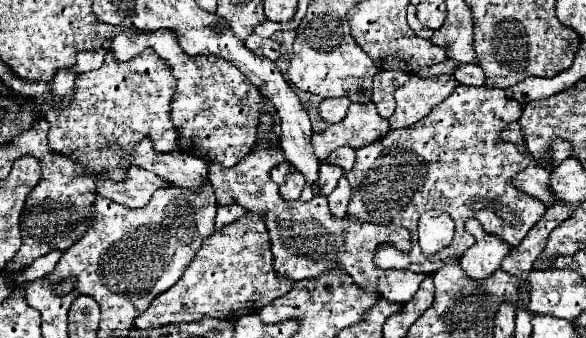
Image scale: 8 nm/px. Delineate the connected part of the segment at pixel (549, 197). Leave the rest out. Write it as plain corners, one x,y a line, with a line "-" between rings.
527,167
523,169
515,179
513,185
521,191
525,191
527,195
543,201
547,207
555,205
555,203
563,203
561,199
557,199
557,195
551,191
551,169
545,167

